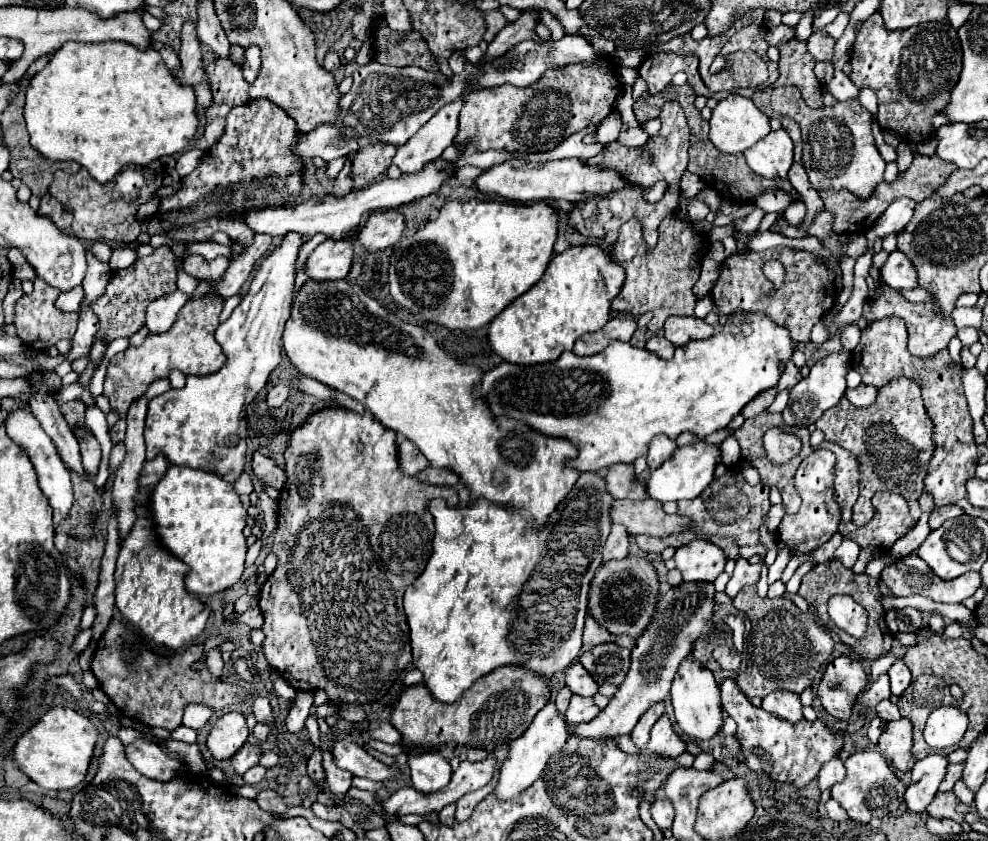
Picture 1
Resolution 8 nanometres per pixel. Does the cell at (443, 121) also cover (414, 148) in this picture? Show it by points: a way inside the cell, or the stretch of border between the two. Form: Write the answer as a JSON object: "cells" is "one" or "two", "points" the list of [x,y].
{"cells":"one","points":[[429,136]]}

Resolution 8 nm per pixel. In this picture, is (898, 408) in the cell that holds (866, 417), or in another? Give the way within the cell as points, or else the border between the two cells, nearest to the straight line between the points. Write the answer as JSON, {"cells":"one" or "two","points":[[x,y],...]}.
{"cells":"one","points":[[882,411]]}

